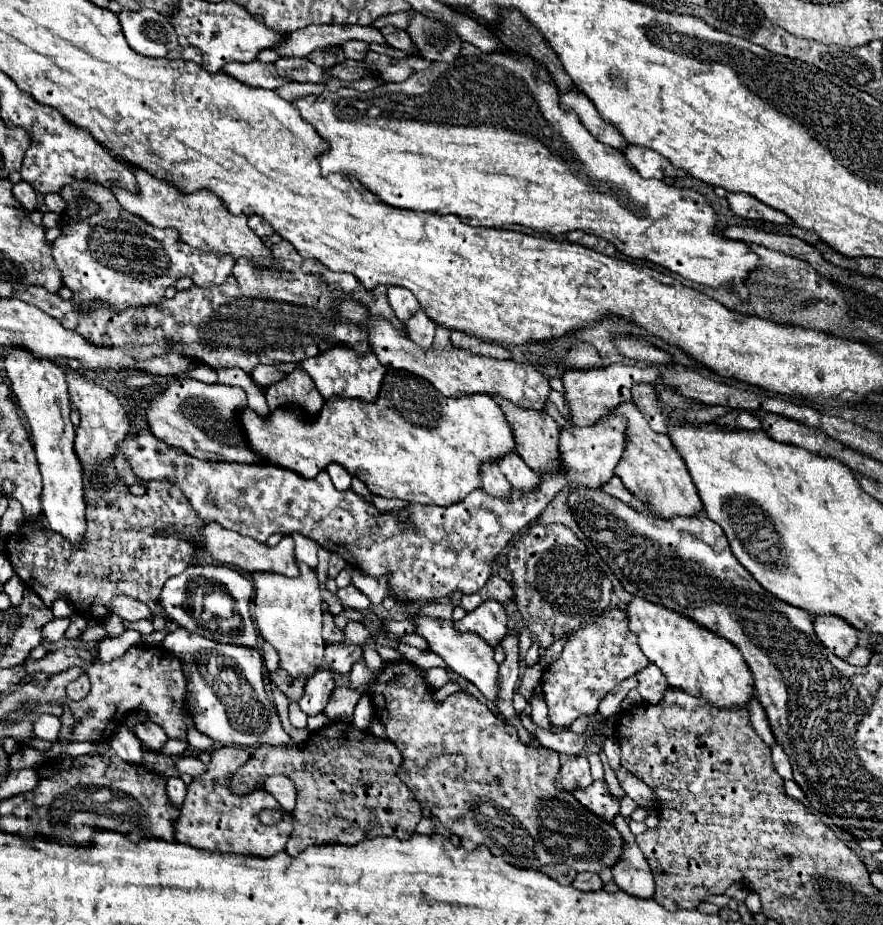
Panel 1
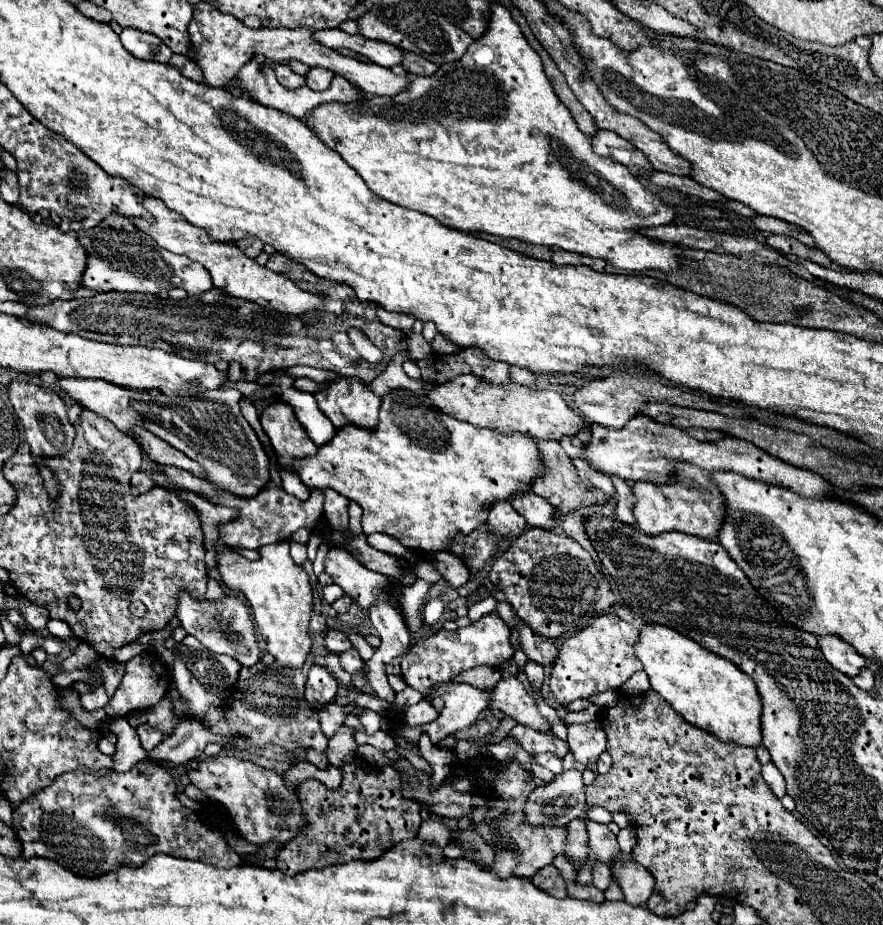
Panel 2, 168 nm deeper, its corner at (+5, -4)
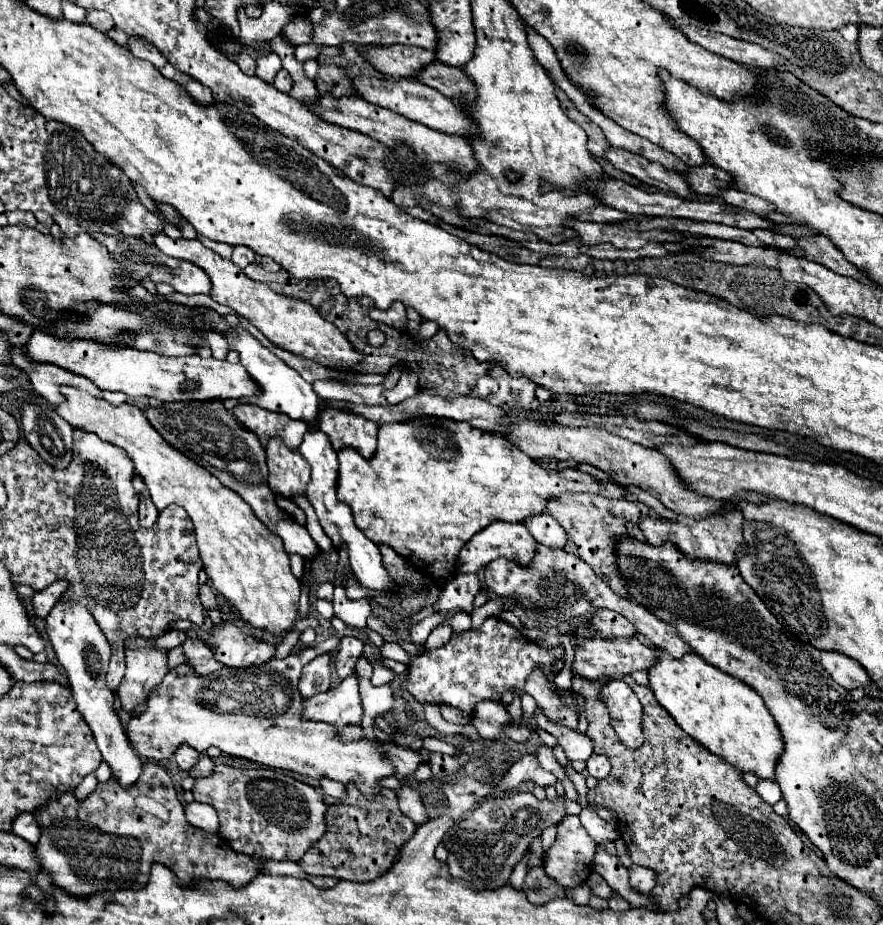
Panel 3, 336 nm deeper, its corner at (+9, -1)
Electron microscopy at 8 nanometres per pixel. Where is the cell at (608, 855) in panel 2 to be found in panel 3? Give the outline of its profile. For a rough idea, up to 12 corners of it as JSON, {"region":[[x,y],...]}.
{"region":[[598,850],[592,868],[632,906],[652,908],[650,896],[636,894],[618,856]]}

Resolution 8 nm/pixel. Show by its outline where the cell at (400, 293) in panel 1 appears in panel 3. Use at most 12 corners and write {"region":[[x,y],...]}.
{"region":[[394,302],[388,310],[370,312],[372,320],[396,330],[408,326],[406,306]]}

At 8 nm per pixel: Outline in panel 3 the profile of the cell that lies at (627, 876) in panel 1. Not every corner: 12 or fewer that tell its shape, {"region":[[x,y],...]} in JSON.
{"region":[[630,866],[630,886],[650,894],[656,874],[650,868]]}

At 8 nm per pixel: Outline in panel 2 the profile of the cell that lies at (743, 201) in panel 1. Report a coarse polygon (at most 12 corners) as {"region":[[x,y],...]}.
{"region":[[754,217],[752,223],[760,231],[784,233],[808,247],[816,247],[804,229],[774,219]]}

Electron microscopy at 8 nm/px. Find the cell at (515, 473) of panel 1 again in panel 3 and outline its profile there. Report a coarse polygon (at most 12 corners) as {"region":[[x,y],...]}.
{"region":[[550,514],[522,522],[536,542],[564,548],[568,534]]}

